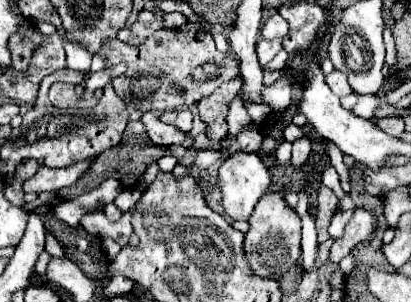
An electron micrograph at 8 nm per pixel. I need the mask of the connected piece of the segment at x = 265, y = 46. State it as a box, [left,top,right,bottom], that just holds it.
[256,38,282,66]

